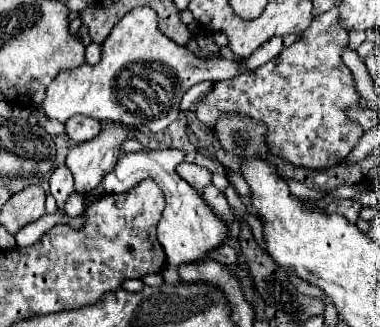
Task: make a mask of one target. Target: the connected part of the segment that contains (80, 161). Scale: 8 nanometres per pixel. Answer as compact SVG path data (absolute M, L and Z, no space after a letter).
M105 125L105 129L91 141L75 145L67 155L67 167L75 177L75 193L89 195L101 179L113 171L121 153L121 141L133 137L133 129L119 129L119 125Z

